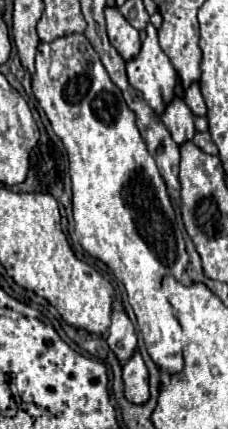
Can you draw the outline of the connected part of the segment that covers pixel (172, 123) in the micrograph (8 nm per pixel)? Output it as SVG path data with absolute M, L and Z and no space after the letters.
M174 96L166 104L166 108L162 112L162 122L170 130L176 144L182 144L194 136L194 130L196 130L194 128L194 114L186 106L184 98L180 98L180 96Z

